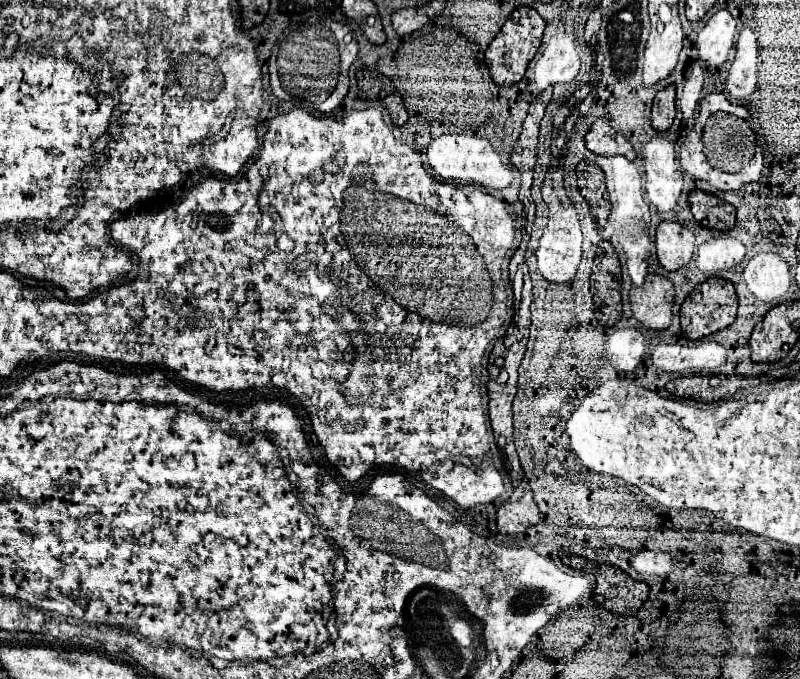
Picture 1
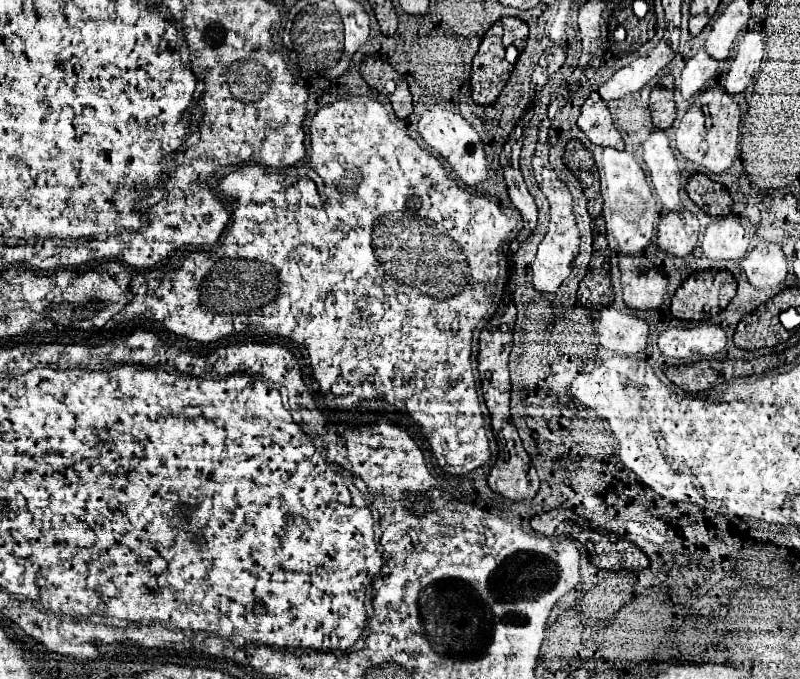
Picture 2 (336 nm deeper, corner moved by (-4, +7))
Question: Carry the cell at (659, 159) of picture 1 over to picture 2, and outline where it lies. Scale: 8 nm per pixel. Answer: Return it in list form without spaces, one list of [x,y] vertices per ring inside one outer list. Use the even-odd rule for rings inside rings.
[[[656,129],[644,141],[644,161],[650,169],[654,189],[666,209],[674,209],[680,201],[680,167],[664,131]]]

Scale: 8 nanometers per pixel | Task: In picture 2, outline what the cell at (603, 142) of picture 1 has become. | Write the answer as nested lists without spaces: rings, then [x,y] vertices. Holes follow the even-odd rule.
[[[592,93],[590,99],[582,105],[582,113],[578,117],[578,127],[592,143],[596,143],[600,147],[624,149],[624,139],[612,123],[606,101],[598,93]]]

